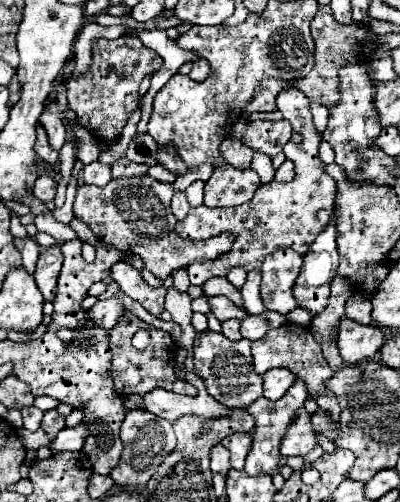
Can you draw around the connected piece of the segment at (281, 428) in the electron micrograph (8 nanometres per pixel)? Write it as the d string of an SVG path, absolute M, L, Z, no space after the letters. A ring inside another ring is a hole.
M296 380L296 382L290 386L290 390L288 390L278 402L268 402L266 398L260 396L260 398L248 408L248 412L252 414L252 418L254 418L254 422L256 422L256 428L254 428L254 444L252 444L252 450L250 450L248 458L246 458L246 468L244 468L248 474L260 474L260 472L270 472L270 474L272 474L272 472L280 466L280 458L282 458L282 456L280 456L278 446L280 446L282 436L284 436L284 432L288 430L290 422L294 420L296 410L298 410L300 406L304 406L306 398L308 398L306 384L302 384L302 380Z

